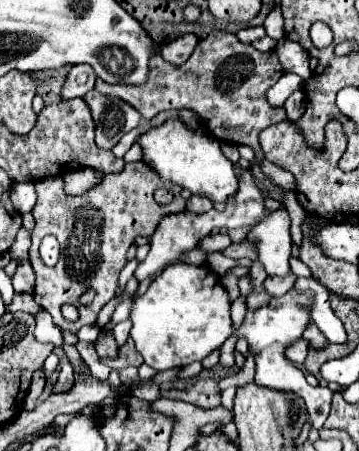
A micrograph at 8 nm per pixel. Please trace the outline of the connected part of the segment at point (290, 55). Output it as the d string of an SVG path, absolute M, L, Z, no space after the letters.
M284 37L276 43L276 53L278 53L278 59L280 59L286 73L296 73L304 81L310 77L312 71L308 67L310 65L308 63L308 53L298 43Z

